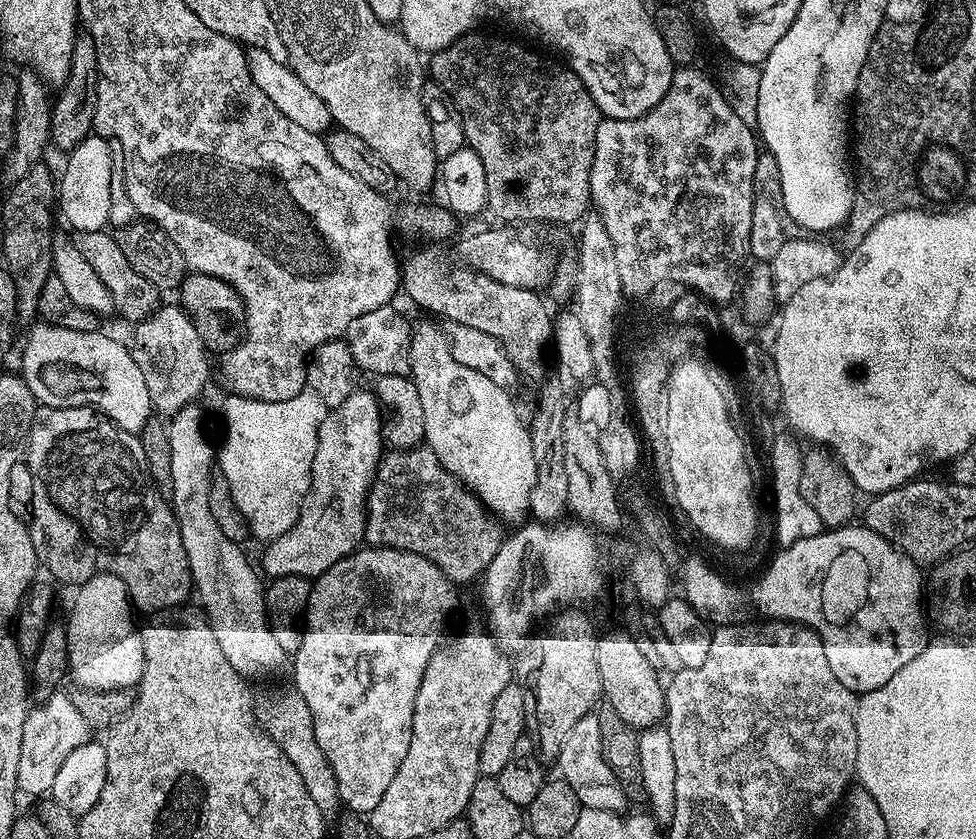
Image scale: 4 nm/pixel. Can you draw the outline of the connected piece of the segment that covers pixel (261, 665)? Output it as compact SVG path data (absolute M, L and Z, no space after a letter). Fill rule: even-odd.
M199 403L185 406L171 417L167 425L170 438L170 474L172 491L170 503L176 515L182 546L186 550L188 569L192 575L195 595L200 595L199 607L208 618L208 625L218 637L230 666L245 678L268 676L283 666L286 653L274 638L264 609L265 581L252 569L241 545L235 544L214 522L210 514L210 490L214 475L214 444L204 433L204 412Z

